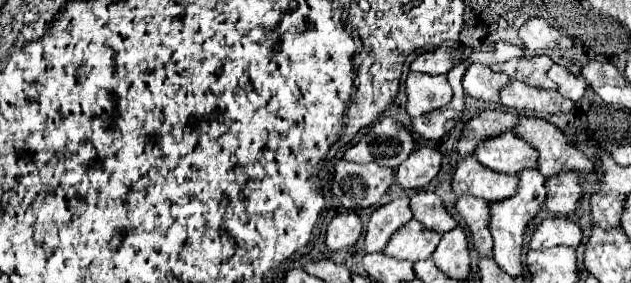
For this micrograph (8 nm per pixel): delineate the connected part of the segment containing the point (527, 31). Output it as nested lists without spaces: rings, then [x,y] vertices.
[[[533,18],[529,20],[521,30],[519,36],[525,44],[525,48],[529,52],[543,52],[543,50],[551,50],[551,48],[561,48],[567,50],[573,46],[573,40],[563,36],[559,30],[551,28],[545,20],[541,18]]]

